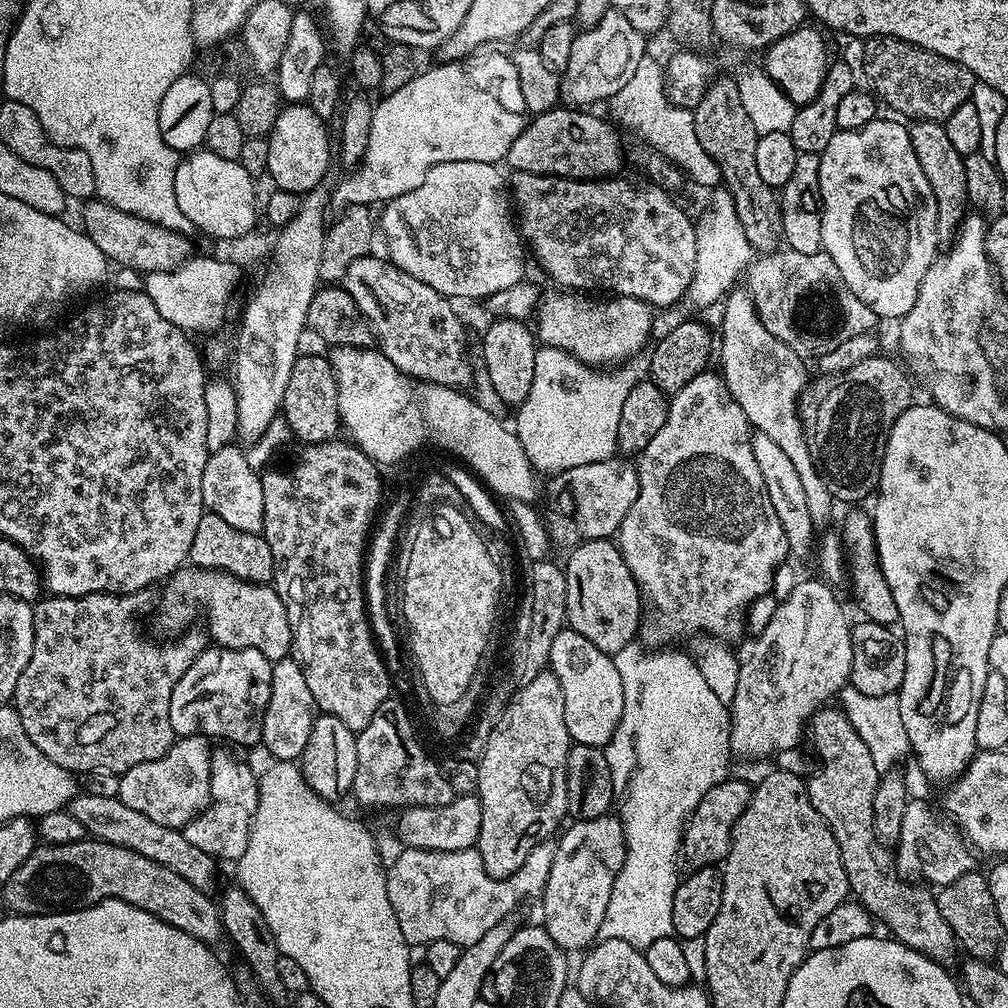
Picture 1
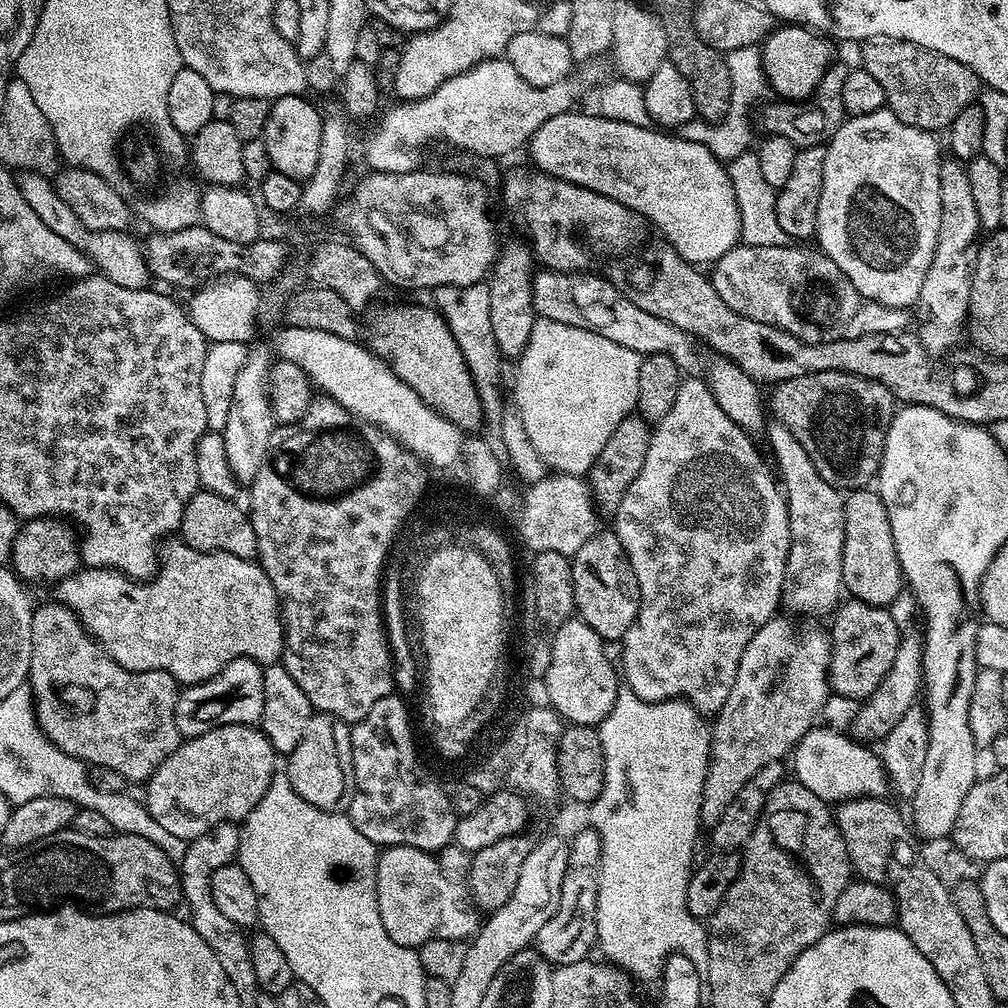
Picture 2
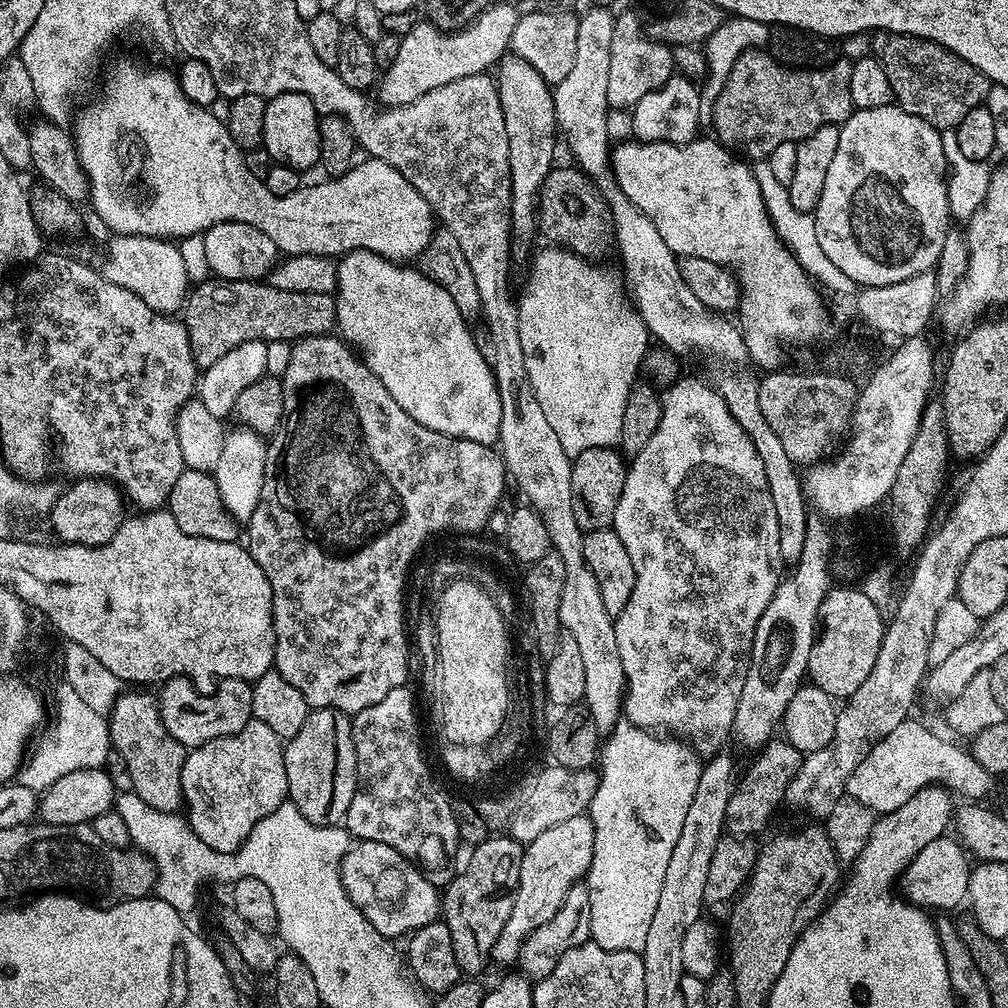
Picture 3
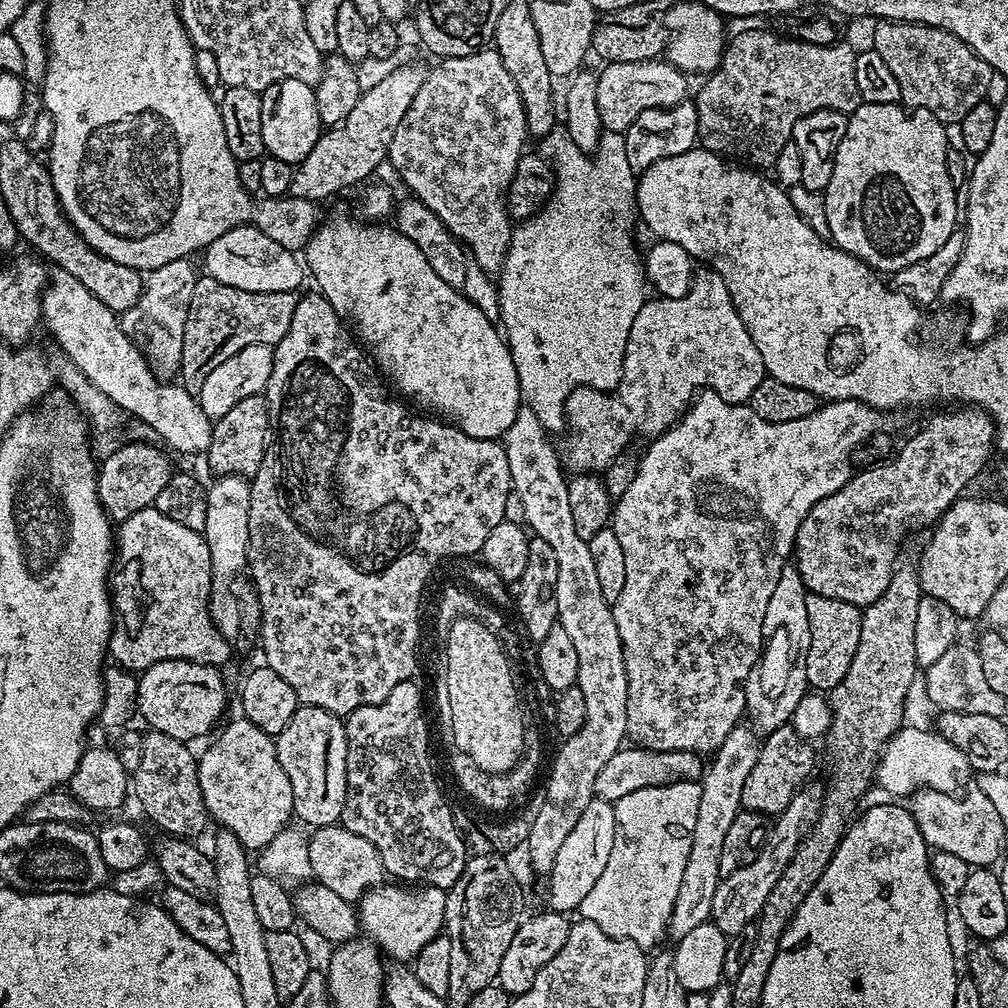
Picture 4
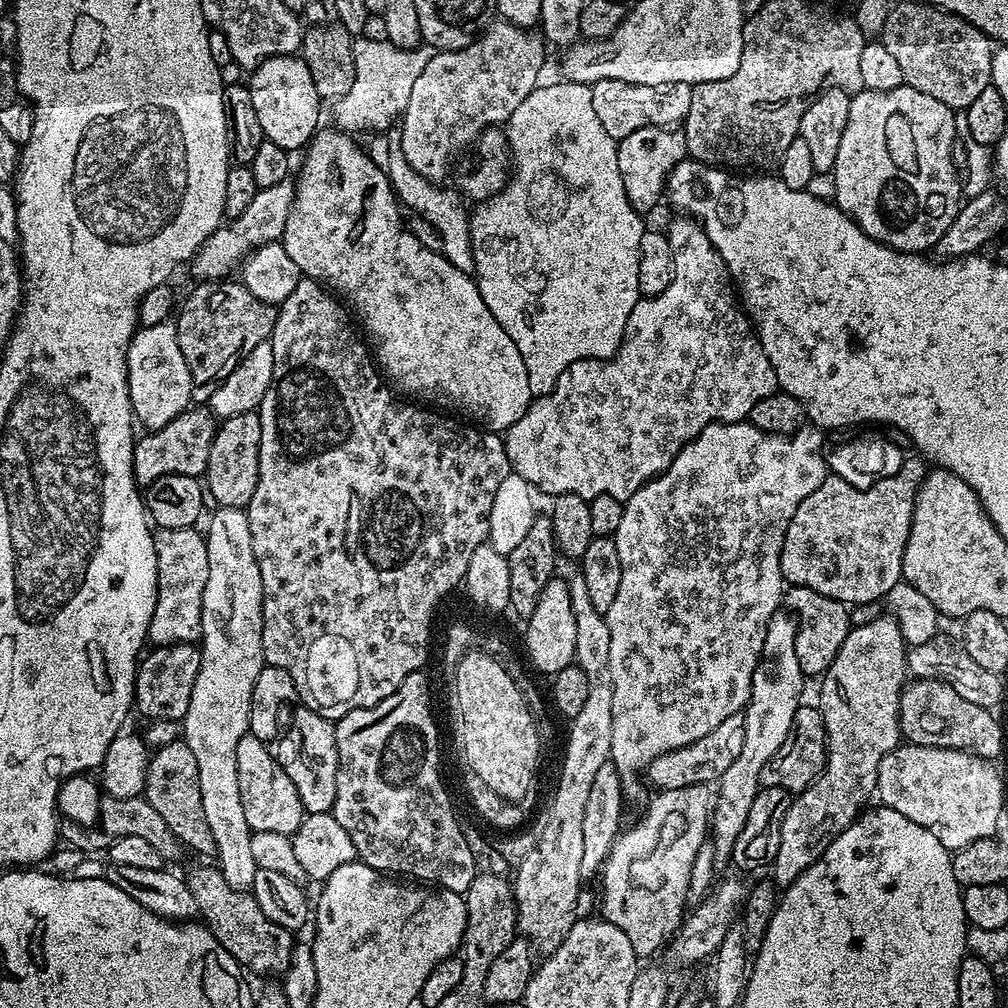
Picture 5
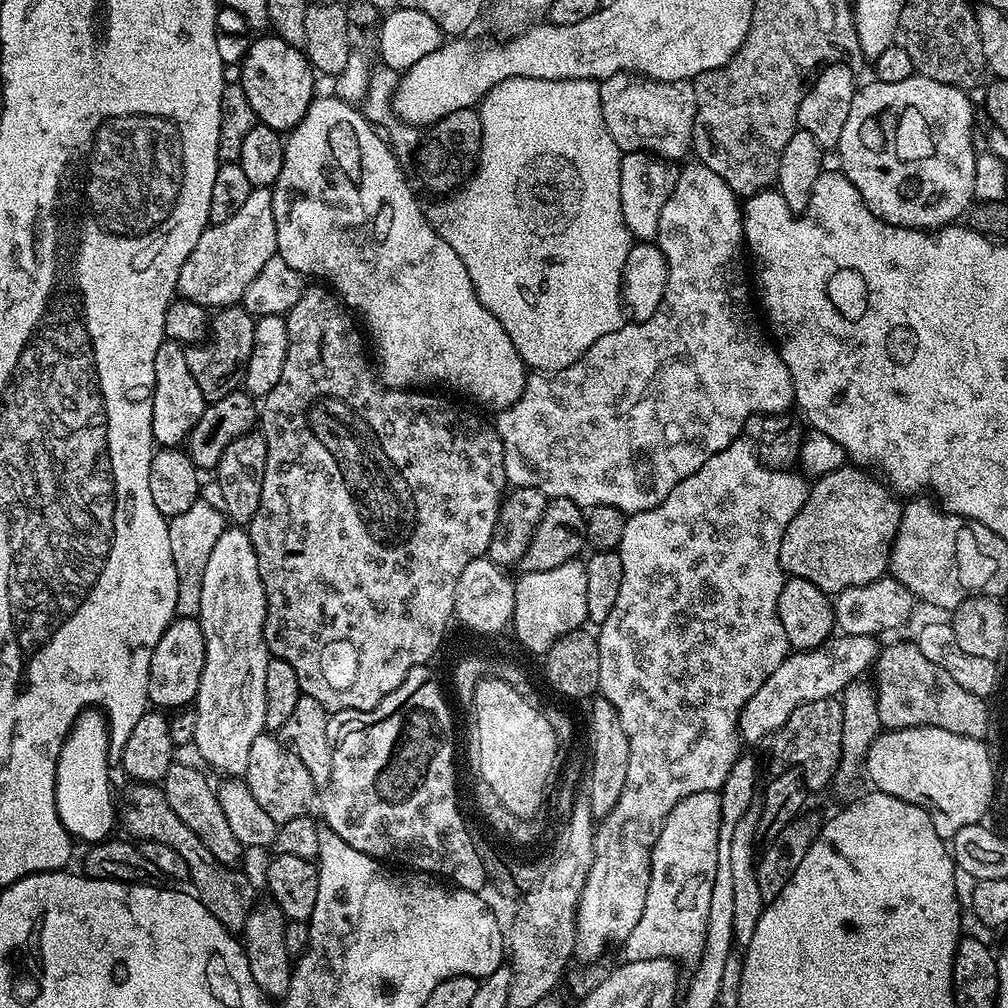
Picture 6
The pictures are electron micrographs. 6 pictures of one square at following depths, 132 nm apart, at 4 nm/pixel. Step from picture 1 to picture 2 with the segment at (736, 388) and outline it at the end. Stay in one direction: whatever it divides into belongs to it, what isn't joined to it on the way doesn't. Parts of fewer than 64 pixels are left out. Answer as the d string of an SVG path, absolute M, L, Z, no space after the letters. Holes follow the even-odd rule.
M769 423L766 428L767 436L768 444L772 447L772 456L776 459L775 471L782 477L782 491L788 502L790 522L790 554L786 558L782 604L785 609L789 608L789 613L827 617L841 603L844 587L842 544L845 497L841 489L826 482L826 478L822 478L818 470L814 470L814 462L810 462L806 450L802 450L798 438L790 434L786 425Z

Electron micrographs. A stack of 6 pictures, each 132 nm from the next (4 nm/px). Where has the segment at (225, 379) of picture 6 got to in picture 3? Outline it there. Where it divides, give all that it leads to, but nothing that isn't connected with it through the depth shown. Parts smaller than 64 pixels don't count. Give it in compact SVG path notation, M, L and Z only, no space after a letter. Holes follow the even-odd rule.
M209 278L204 283L195 285L189 291L182 305L182 323L186 334L190 338L190 350L192 351L196 367L203 370L212 366L214 362L218 362L218 358L222 358L222 354L228 354L234 346L240 346L242 342L250 342L251 340L263 340L265 342L288 340L287 342L295 342L304 339L306 336L322 336L331 333L336 328L336 298L331 292L327 292L326 294L298 294L294 290L278 290L274 285L261 282L260 280L222 280L219 278Z

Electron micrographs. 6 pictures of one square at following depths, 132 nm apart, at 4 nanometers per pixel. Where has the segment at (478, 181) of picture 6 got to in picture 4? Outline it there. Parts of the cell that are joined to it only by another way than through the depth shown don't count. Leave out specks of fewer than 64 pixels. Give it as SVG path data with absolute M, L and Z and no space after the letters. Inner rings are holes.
M552 130L547 133L548 148L552 151L550 163L552 172L556 175L556 182L552 190L552 197L545 202L544 207L529 220L517 223L512 229L510 246L504 255L504 265L498 273L498 287L500 290L500 324L503 335L508 341L508 349L512 351L512 357L518 370L518 382L520 383L520 395L523 403L534 414L538 414L538 422L549 433L563 433L566 428L564 403L568 401L568 395L581 386L611 390L618 386L624 369L624 355L626 354L626 342L630 338L630 326L634 326L634 318L638 318L638 310L646 303L644 288L646 289L646 277L642 271L642 256L636 253L636 240L632 237L632 227L638 224L638 209L636 206L636 182L637 177L632 171L630 161L626 159L626 142L623 132L601 131L600 143L594 149L596 157L591 160L589 153L582 150L568 136L567 131Z

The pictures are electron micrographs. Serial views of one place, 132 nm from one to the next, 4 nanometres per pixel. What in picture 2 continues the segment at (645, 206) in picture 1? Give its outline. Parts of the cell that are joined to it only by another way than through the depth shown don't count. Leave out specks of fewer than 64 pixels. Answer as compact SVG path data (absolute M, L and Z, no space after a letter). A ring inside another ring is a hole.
M512 168L505 174L504 204L516 211L516 216L524 227L523 235L532 246L533 257L539 263L541 260L545 269L554 272L583 272L591 269L592 252L596 256L620 258L631 253L628 252L631 248L639 246L640 239L644 236L644 227L646 228L644 217L622 206L622 202L614 202L614 198L606 198L589 188L579 188L568 180L559 180L545 172L528 168Z

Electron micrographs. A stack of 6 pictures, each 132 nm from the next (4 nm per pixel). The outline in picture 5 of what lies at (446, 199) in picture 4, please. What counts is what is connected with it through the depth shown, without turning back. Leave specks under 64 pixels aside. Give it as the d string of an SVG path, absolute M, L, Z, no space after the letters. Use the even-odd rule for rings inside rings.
M492 22L476 37L470 46L466 46L462 50L454 50L453 52L437 51L436 56L427 63L426 70L423 70L422 74L415 80L414 87L411 89L410 102L407 103L402 119L398 124L398 131L402 138L402 152L406 154L409 166L414 170L418 170L418 174L422 174L427 180L443 181L443 176L447 172L449 175L453 171L454 165L457 163L461 153L475 142L485 128L507 125L510 114L514 114L514 110L518 110L518 105L522 103L522 98L526 98L526 94L530 94L538 87L542 80L540 71L544 68L544 48L546 48L546 41L539 31L519 28L513 24L503 22Z

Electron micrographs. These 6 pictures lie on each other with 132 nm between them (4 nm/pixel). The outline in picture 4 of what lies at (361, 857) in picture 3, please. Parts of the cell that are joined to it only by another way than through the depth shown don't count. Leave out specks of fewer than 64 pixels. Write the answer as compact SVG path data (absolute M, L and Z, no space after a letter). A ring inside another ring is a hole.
M340 824L315 829L308 836L308 849L315 883L326 886L326 890L334 890L338 898L359 902L371 888L379 888L385 883L386 873L378 850L374 850L366 838L358 838L358 834L346 830Z

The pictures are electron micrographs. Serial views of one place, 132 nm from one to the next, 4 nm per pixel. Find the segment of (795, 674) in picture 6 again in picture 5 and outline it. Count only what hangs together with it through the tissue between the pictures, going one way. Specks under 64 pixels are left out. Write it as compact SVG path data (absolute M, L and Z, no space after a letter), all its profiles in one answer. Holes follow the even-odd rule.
M743 715L726 718L726 722L722 722L722 726L717 726L715 730L710 730L710 734L706 734L706 738L698 738L698 742L690 742L690 746L684 746L678 750L670 750L666 754L654 758L654 762L650 762L647 768L644 769L642 773L643 779L651 787L653 784L653 789L661 792L665 792L666 790L682 790L682 786L698 786L699 784L715 785L722 778L722 774L726 774L727 768L734 763L734 758L738 758L738 754L742 750L743 737Z

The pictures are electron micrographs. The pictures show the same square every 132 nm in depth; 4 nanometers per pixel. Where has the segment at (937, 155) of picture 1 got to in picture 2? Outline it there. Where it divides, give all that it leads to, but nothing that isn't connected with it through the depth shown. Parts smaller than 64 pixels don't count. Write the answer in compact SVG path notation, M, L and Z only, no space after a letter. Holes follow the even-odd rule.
M944 158L938 170L938 202L942 206L942 214L938 218L938 242L934 246L934 258L930 262L930 270L926 270L926 278L922 278L922 290L914 305L914 335L922 342L929 356L943 358L957 347L960 335L965 335L968 303L972 289L972 271L976 265L976 249L982 236L977 207L974 206L973 191L970 190L968 169L955 158Z

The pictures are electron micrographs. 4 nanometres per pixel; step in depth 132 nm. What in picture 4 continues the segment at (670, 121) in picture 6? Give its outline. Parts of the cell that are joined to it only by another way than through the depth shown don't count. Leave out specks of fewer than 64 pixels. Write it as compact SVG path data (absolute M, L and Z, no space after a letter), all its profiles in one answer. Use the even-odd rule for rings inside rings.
M667 59L643 60L642 62L605 63L604 69L599 69L596 77L598 90L598 114L601 125L610 132L627 130L642 114L642 110L669 108L683 102L688 93L689 77Z

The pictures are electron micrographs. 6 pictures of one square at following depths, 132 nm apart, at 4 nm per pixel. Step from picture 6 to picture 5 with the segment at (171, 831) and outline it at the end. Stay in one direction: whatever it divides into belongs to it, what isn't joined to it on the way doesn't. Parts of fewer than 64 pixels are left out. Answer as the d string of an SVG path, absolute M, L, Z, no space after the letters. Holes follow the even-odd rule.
M211 867L196 868L192 876L187 877L194 902L198 902L200 907L199 915L204 926L210 929L215 940L247 971L283 975L291 964L296 943L293 931L266 918L266 914L262 914L262 906L258 906L251 891L232 889L230 882L226 882L226 878L220 873L219 867Z

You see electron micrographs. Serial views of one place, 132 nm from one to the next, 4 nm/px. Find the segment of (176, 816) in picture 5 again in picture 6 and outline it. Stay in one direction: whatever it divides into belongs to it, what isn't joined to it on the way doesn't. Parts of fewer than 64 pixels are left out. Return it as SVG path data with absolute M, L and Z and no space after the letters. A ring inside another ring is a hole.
M173 762L166 770L162 787L166 794L166 802L170 802L170 810L190 826L198 834L202 846L214 854L214 858L219 864L236 866L240 859L246 855L244 845L234 838L234 830L230 830L230 822L226 822L226 814L222 814L222 806L217 789L212 788L212 784L195 768L192 764L180 764Z

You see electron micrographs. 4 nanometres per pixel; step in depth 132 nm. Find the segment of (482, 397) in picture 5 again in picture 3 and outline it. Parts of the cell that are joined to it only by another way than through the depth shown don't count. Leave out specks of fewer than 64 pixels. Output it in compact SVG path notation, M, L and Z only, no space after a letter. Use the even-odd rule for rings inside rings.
M354 250L353 252L345 252L336 260L336 291L334 295L336 298L336 328L344 343L355 349L359 359L363 360L364 365L375 374L378 382L382 382L382 386L386 386L386 390L390 390L390 398L394 398L394 402L398 402L398 406L402 406L402 410L406 410L406 414L410 414L410 418L414 418L414 422L418 422L430 430L438 430L438 434L446 434L470 442L495 445L499 441L500 427L502 426L502 398L498 398L496 375L492 373L492 366L482 358L476 345L473 329L471 327L468 329L469 321L459 312L458 307L454 304L454 299L450 298L450 294L442 285L424 275L419 267L387 260L379 256L377 252Z

